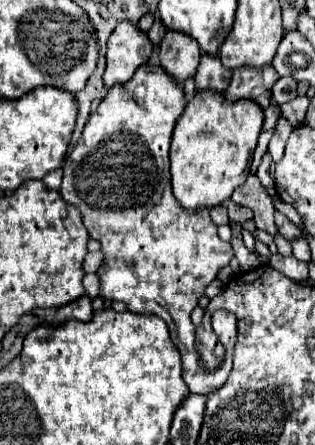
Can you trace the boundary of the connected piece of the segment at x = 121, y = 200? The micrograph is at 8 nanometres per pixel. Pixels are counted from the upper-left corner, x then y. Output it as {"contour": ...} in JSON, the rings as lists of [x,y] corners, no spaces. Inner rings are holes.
{"contour":[[[141,64],[137,74],[133,76],[133,88],[129,90],[125,84],[115,84],[107,90],[107,96],[99,104],[99,108],[89,116],[83,134],[73,148],[73,152],[65,158],[63,164],[63,184],[59,188],[63,200],[77,206],[83,224],[89,230],[89,236],[101,242],[101,250],[105,254],[103,266],[97,270],[101,278],[101,296],[109,300],[121,300],[127,304],[127,310],[137,314],[155,314],[165,320],[171,340],[181,352],[183,358],[183,378],[193,394],[209,396],[219,390],[223,382],[227,382],[231,374],[231,352],[233,338],[237,332],[237,320],[233,314],[215,314],[213,328],[221,336],[233,334],[225,340],[225,358],[219,368],[207,370],[201,364],[201,356],[197,350],[197,334],[191,322],[191,312],[197,308],[199,298],[205,294],[205,288],[215,280],[217,270],[227,266],[233,258],[233,250],[229,242],[223,242],[217,236],[217,226],[209,218],[207,208],[185,210],[171,192],[171,176],[169,176],[169,142],[173,134],[173,126],[185,108],[183,86],[167,76],[161,66]],[[143,86],[145,96],[137,98],[135,88]]]}

